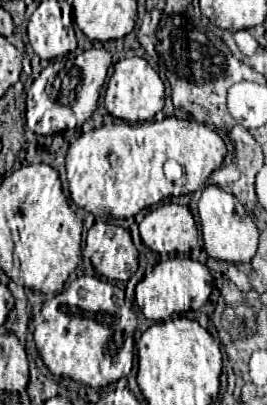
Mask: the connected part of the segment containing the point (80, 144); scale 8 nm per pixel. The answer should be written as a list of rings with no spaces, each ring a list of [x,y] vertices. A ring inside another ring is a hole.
[[[165,118],[161,122],[143,122],[143,124],[109,124],[109,126],[101,126],[95,128],[87,134],[83,134],[81,138],[77,138],[67,152],[67,184],[69,184],[69,194],[71,200],[91,212],[93,216],[111,216],[111,218],[129,218],[139,214],[143,208],[149,208],[169,196],[179,196],[181,194],[181,186],[177,186],[175,182],[165,178],[163,172],[163,164],[167,160],[175,160],[181,164],[183,168],[183,194],[191,194],[195,190],[199,190],[205,180],[211,176],[213,170],[217,170],[223,164],[223,158],[227,156],[227,146],[221,140],[221,136],[207,128],[205,124],[199,124],[195,120],[181,120],[181,118]],[[113,152],[119,158],[119,166],[113,168],[109,166],[107,154]]]

